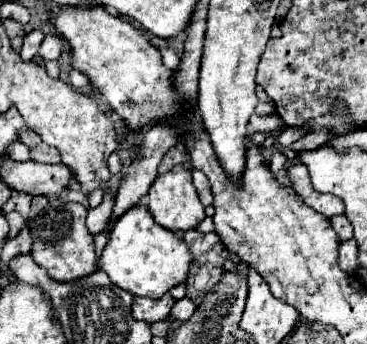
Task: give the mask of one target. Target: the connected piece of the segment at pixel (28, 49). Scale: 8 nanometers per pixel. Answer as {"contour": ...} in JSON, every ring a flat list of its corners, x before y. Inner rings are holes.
{"contour":[[30,31,26,37,24,37,24,45,22,45,22,51,20,51,20,57,24,61,30,61,36,53,38,53,38,47,44,39,44,33,42,31]]}

